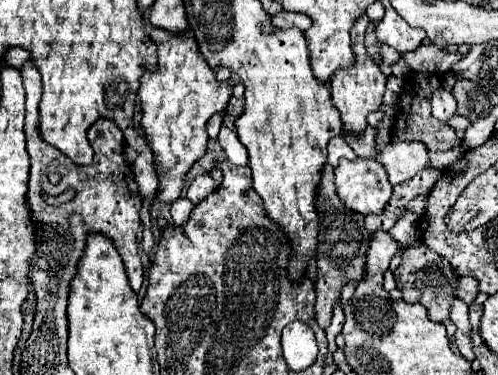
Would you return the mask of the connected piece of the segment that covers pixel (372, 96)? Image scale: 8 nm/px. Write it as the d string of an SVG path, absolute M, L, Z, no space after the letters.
M363 14L351 28L351 40L353 40L353 50L355 50L355 64L351 68L343 68L337 70L331 78L331 96L333 96L333 104L337 106L337 110L341 112L341 120L343 120L343 130L345 132L353 132L353 134L361 134L367 126L367 114L377 110L381 106L381 98L385 94L385 84L387 84L387 76L381 72L379 64L367 54L365 48L365 30L369 26L369 16Z

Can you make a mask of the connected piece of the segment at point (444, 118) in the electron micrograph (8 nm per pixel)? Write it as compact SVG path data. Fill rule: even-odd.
M437 90L433 94L431 104L433 104L433 116L443 124L447 124L449 118L453 118L457 114L457 100L447 90Z

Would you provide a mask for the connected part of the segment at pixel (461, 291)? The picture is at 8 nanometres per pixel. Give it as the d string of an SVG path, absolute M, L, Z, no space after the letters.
M463 276L463 278L459 280L459 286L457 286L457 298L461 298L465 304L473 304L477 292L479 292L479 284L477 284L475 278Z

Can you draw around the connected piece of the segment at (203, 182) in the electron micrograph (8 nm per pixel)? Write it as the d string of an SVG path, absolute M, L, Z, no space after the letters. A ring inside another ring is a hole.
M201 174L197 176L191 186L187 188L187 198L193 202L193 204L199 204L201 198L205 198L209 192L213 192L217 188L217 184L209 178L209 174Z

